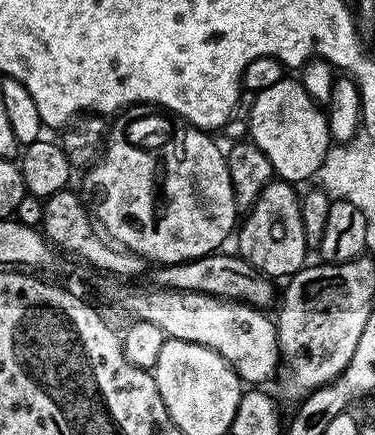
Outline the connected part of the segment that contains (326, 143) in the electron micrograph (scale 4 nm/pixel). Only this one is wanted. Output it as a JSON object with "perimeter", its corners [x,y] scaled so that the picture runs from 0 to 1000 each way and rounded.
{"perimeter":[[[757,179],[739,198],[717,198],[717,207],[677,214],[680,232],[664,251],[664,313],[683,336],[701,347],[707,363],[728,372],[733,405],[768,418],[800,418],[843,402],[859,368],[880,347],[888,324],[877,308],[869,255],[813,207],[795,182]]]}

